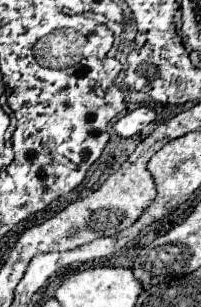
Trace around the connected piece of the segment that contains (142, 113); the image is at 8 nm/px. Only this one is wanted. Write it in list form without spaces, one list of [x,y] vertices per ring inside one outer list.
[[[139,107],[131,113],[127,113],[125,117],[121,117],[113,127],[121,137],[131,137],[135,133],[139,133],[145,125],[149,125],[151,121],[155,121],[155,111],[149,107]]]

